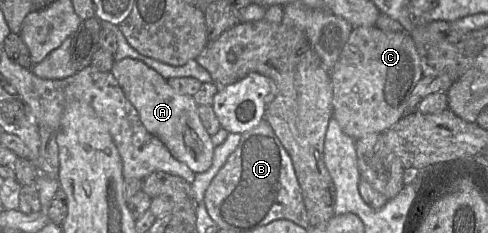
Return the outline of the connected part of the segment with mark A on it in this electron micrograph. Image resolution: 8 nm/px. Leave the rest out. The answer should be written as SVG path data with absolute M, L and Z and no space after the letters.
M124 58L115 62L111 73L138 111L147 131L159 138L174 158L185 163L194 173L203 173L211 167L215 147L212 136L202 124L198 104L192 96L177 93L157 71L137 59Z

